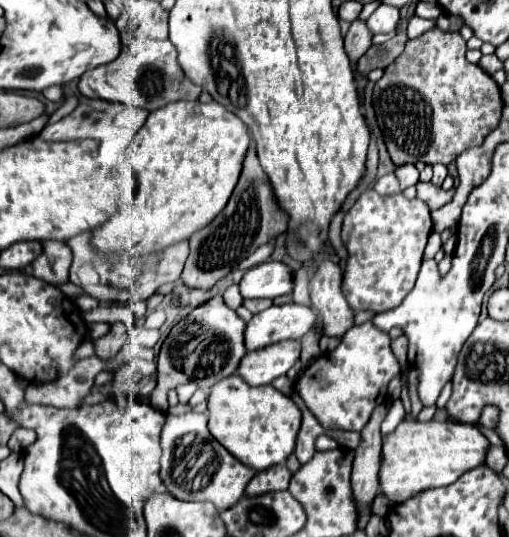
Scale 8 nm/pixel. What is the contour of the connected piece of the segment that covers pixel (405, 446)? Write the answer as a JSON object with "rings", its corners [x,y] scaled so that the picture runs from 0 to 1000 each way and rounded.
{"rings":[[[792,782],[768,808],[752,812],[745,916],[772,939],[788,939],[831,912],[882,905],[910,879],[949,864],[957,834],[957,816],[929,790]]]}

